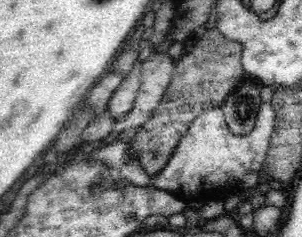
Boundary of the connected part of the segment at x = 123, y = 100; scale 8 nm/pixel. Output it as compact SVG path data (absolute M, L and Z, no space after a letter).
M134 63L132 71L126 75L126 79L122 81L122 85L114 91L110 103L108 103L108 111L110 115L118 121L122 121L126 117L126 113L130 113L130 109L134 107L136 95L142 87L142 63Z

